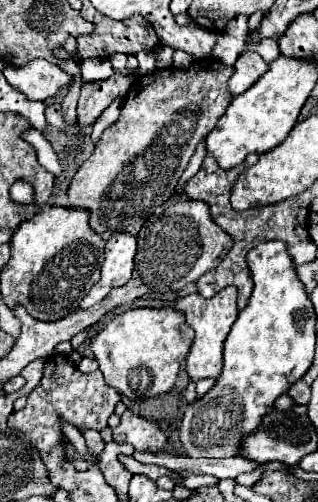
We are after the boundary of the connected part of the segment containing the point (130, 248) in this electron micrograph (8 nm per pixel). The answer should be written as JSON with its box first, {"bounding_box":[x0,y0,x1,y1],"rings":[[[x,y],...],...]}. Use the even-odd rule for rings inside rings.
{"bounding_box":[80,233,136,309],"rings":[[[128,233],[110,235],[104,249],[104,263],[102,263],[102,277],[90,289],[90,293],[80,301],[80,309],[88,309],[94,303],[102,301],[110,289],[122,287],[130,279],[130,267],[134,265],[136,255],[136,237]]]}

